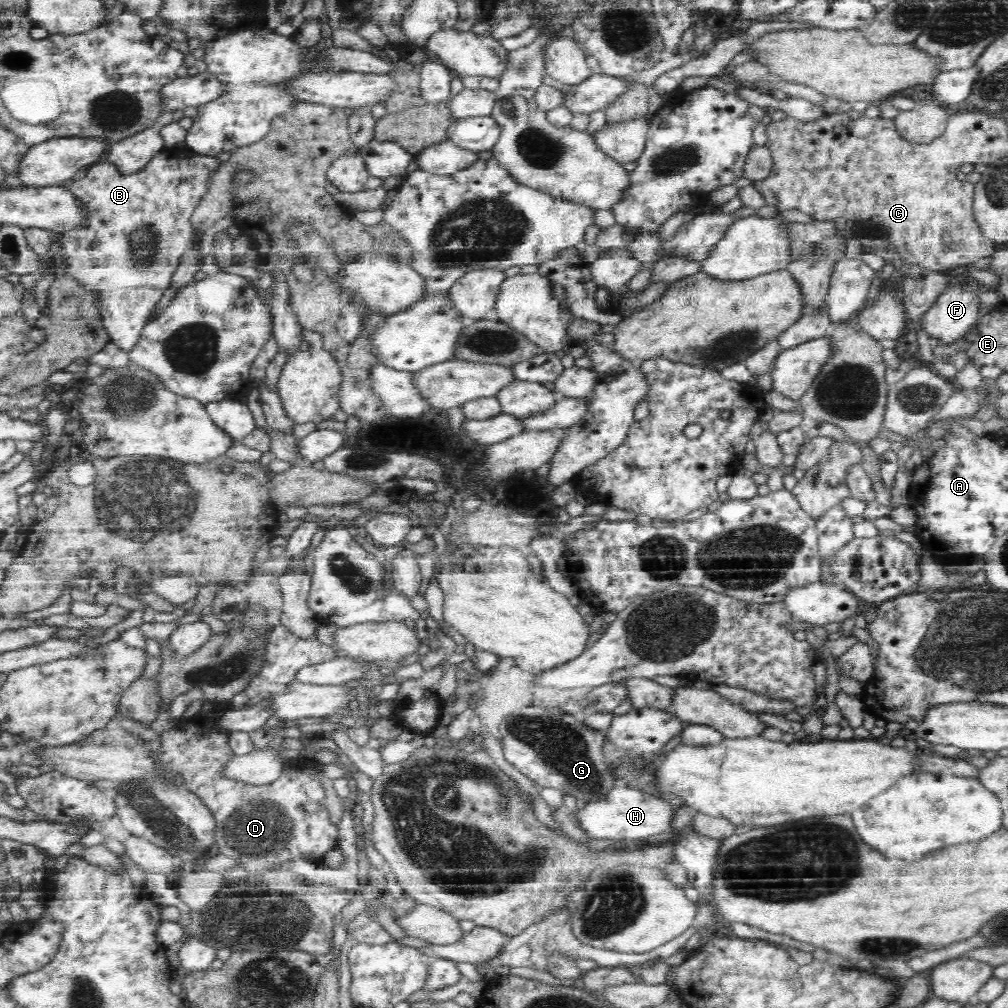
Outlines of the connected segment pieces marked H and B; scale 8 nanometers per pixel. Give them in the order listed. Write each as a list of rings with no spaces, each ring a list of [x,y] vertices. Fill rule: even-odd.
[[[621,783],[610,792],[608,800],[581,807],[575,819],[590,837],[636,840],[646,839],[672,829],[680,815],[680,806],[672,805],[663,796],[646,792],[644,788],[629,787]]]
[[[168,148],[156,153],[147,165],[132,173],[121,172],[112,160],[103,159],[87,167],[86,176],[74,181],[69,189],[81,197],[93,211],[89,226],[81,230],[61,233],[63,251],[67,254],[69,274],[79,278],[90,290],[102,293],[103,324],[110,335],[111,343],[130,353],[138,348],[143,327],[150,321],[151,312],[161,300],[164,290],[171,286],[172,272],[181,256],[194,249],[192,215],[202,197],[213,186],[213,176],[224,161],[210,155],[190,152],[168,152]]]

